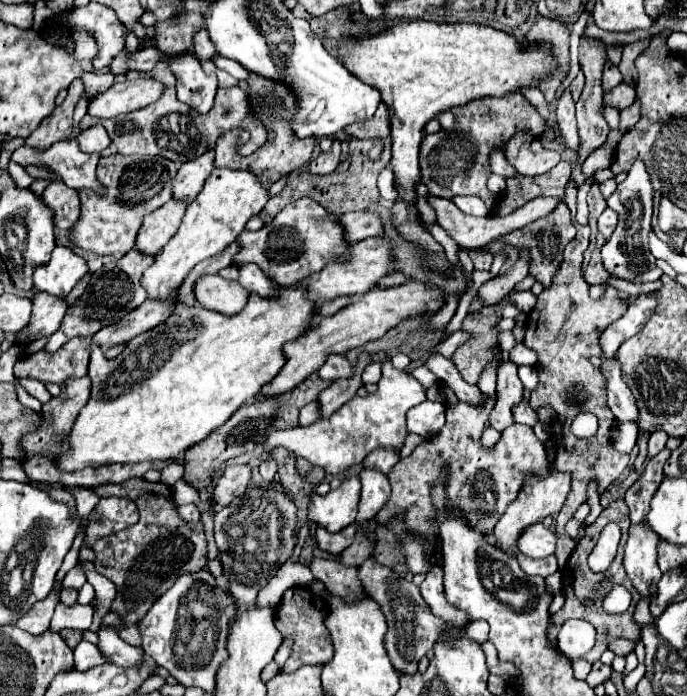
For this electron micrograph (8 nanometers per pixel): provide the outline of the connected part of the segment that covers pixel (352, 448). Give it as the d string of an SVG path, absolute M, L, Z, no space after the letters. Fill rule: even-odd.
M387 358L382 363L382 376L377 392L365 398L353 396L337 410L337 414L333 414L327 420L315 422L307 428L297 426L291 430L269 430L265 446L267 450L273 446L285 446L289 452L295 452L311 464L321 466L329 476L337 476L349 470L351 466L361 464L365 456L375 448L401 450L407 438L405 414L409 408L421 404L423 400L425 388L411 374L395 370Z

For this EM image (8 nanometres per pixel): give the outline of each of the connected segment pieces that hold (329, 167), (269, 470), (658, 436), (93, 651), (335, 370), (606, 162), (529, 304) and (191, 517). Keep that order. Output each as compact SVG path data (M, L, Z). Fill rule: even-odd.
M335 142L329 152L323 152L315 160L309 162L309 172L311 174L331 174L339 166L339 158L341 158L341 146L339 142Z
M269 458L269 460L261 462L259 472L261 472L261 478L263 478L267 484L271 484L271 482L273 482L273 476L275 476L275 472L277 472L277 464L275 464L275 460Z
M663 430L651 432L651 436L649 436L649 458L653 458L655 454L659 454L659 452L665 448L667 438L669 438L669 436L667 436Z
M81 640L81 642L77 644L77 648L73 650L73 654L75 654L75 668L77 668L77 670L89 670L89 668L93 668L93 666L99 666L99 664L105 664L105 662L107 662L107 660L99 654L99 650L97 650L95 644L85 642L85 640Z
M339 354L329 356L327 362L319 368L319 378L329 380L329 382L335 382L339 378L351 378L351 376L353 376L353 370L351 370L347 358L339 356Z
M601 146L595 152L591 152L583 162L583 174L591 176L599 168L609 168L613 162L613 150L609 146Z
M529 290L529 292L519 292L517 296L513 294L513 304L517 306L517 308L521 308L521 310L525 310L525 312L529 312L533 306L535 306L535 300L537 300L537 296Z
M187 504L187 506L179 506L179 514L183 520L189 520L189 522L197 522L201 518L201 512L195 504Z

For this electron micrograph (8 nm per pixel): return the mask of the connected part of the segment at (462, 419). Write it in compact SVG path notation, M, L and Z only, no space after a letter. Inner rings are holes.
M482 394L481 408L473 408L465 402L447 408L447 422L435 438L421 442L409 458L399 460L389 472L391 482L391 500L375 518L379 524L391 522L395 516L403 514L407 530L425 532L429 536L439 538L437 534L437 510L433 510L433 486L441 480L443 468L449 468L449 476L445 478L449 506L461 506L465 510L465 518L481 530L481 534L491 534L501 514L505 514L505 506L513 502L519 494L525 478L545 476L549 468L547 452L543 442L533 434L527 425L514 423L506 428L493 450L487 450L481 444L481 434L485 428L485 418L495 405L496 399Z

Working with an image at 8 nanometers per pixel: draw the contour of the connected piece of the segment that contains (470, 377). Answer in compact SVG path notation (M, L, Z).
M491 310L481 312L481 314L473 314L473 316L469 314L469 316L463 320L461 330L467 332L467 334L471 334L471 338L469 338L465 344L461 344L461 346L455 350L455 354L451 356L451 360L455 362L459 374L461 374L461 376L465 378L465 382L469 382L469 384L477 384L477 382L479 382L479 378L481 378L481 374L483 374L483 370L485 370L487 364L497 362L497 366L499 366L499 364L503 362L503 358L495 358L495 354L493 354L493 350L499 346L499 330L497 330L499 316L497 316L497 314L489 314L489 312L491 312Z

